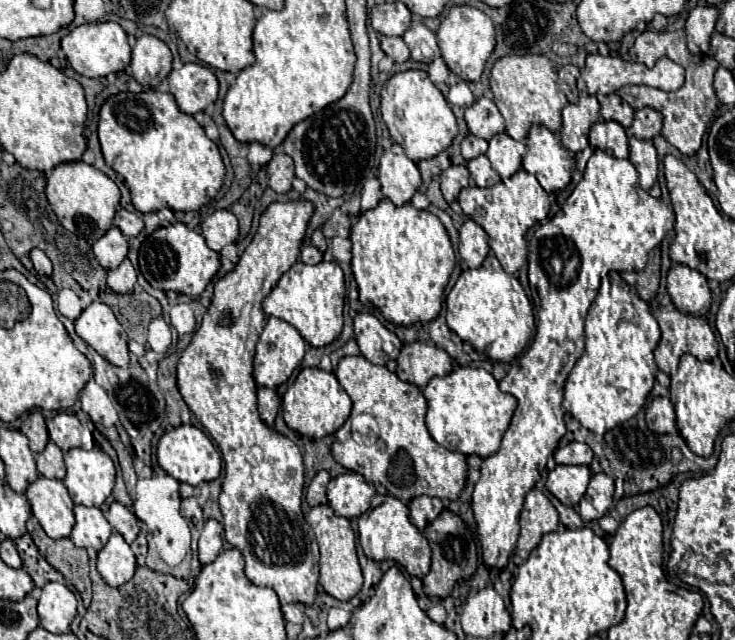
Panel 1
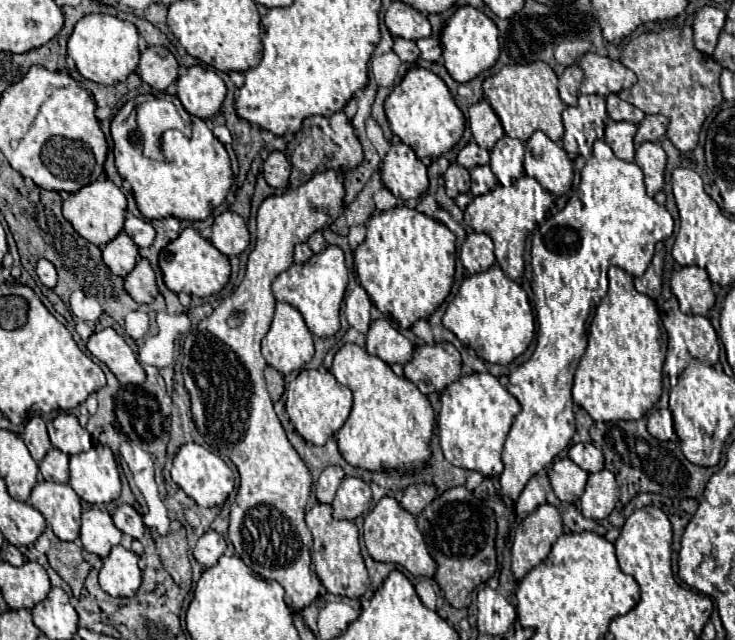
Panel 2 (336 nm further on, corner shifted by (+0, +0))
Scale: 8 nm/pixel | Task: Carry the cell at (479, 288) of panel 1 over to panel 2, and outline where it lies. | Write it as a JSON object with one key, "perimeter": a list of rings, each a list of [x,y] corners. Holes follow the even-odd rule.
{"perimeter":[[[498,265],[464,279],[456,297],[448,303],[442,323],[466,347],[472,347],[480,359],[498,365],[512,363],[534,339],[534,313],[528,295],[516,281],[508,279]]]}

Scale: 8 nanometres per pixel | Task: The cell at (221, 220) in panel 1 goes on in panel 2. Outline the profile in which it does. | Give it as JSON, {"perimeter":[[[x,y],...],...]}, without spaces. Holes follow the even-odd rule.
{"perimeter":[[[226,211],[214,219],[212,245],[224,255],[240,255],[248,249],[250,235],[244,219],[238,213]]]}

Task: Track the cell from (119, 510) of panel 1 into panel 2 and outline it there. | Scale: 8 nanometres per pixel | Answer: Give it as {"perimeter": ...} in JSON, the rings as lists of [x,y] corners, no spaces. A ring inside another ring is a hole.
{"perimeter":[[[120,505],[116,509],[116,513],[112,515],[112,519],[114,519],[114,525],[122,533],[126,533],[126,535],[130,535],[134,539],[142,539],[142,535],[144,535],[142,515],[132,505]]]}

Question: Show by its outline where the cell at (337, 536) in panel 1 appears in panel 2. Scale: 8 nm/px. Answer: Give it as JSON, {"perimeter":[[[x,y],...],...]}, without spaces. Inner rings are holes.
{"perimeter":[[[318,503],[306,513],[306,525],[312,531],[314,539],[314,569],[322,585],[332,593],[340,597],[362,597],[366,587],[370,585],[368,571],[364,567],[364,559],[360,555],[358,545],[358,529],[352,521],[336,521],[332,517],[332,507]]]}

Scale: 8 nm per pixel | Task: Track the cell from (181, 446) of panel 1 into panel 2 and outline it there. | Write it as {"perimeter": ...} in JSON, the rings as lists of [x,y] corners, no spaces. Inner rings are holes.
{"perimeter":[[[186,443],[180,447],[180,453],[172,463],[172,479],[180,489],[186,491],[200,507],[222,507],[228,495],[234,491],[234,473],[232,469],[214,453],[200,447],[198,443]]]}

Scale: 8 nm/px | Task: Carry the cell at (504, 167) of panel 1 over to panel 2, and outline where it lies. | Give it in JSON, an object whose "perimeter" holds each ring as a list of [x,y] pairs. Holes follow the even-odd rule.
{"perimeter":[[[502,137],[490,153],[490,167],[502,185],[512,185],[524,175],[524,145],[518,139]]]}

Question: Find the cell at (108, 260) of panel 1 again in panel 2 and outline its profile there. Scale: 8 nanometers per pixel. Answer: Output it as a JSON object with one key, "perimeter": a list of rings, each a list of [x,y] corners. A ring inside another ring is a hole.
{"perimeter":[[[122,231],[116,239],[112,239],[104,249],[102,249],[104,263],[110,267],[114,275],[126,277],[134,267],[136,267],[136,257],[138,257],[138,247],[136,243]]]}

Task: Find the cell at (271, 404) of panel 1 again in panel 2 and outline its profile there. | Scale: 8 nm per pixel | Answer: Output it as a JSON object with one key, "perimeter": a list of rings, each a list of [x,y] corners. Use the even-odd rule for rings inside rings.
{"perimeter":[[[266,367],[266,383],[268,383],[268,391],[270,391],[270,397],[272,401],[278,401],[284,393],[284,379],[282,375],[274,369],[274,367]]]}

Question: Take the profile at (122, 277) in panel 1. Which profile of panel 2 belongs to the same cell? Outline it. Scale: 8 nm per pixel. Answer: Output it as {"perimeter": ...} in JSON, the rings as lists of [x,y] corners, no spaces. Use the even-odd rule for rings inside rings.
{"perimeter":[[[148,259],[138,261],[134,271],[130,275],[126,275],[124,285],[126,285],[126,291],[130,293],[130,297],[134,297],[134,301],[138,301],[138,303],[152,303],[154,297],[160,293],[158,285],[156,285],[156,275],[154,275]]]}

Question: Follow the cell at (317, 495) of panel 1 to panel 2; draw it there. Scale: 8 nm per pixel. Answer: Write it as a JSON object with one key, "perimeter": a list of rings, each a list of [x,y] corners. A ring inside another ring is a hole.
{"perimeter":[[[326,467],[316,483],[316,497],[320,503],[332,503],[334,501],[334,495],[336,495],[336,489],[338,485],[342,483],[344,479],[344,469],[342,467]]]}

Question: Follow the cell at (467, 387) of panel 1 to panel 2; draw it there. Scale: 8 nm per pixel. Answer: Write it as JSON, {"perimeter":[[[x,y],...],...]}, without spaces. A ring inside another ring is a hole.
{"perimeter":[[[472,373],[460,377],[456,383],[448,385],[442,395],[440,395],[440,413],[438,413],[438,437],[440,437],[440,447],[446,457],[456,467],[470,469],[470,471],[480,471],[484,477],[498,477],[504,469],[502,465],[502,447],[506,441],[506,435],[510,431],[510,425],[520,413],[520,403],[508,393],[508,389],[490,373]]]}

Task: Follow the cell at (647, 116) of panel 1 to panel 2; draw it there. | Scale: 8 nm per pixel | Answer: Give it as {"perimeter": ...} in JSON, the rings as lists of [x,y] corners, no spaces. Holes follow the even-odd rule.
{"perimeter":[[[646,115],[642,119],[642,123],[638,125],[638,133],[634,137],[634,143],[636,145],[642,145],[646,141],[658,143],[664,137],[666,127],[668,127],[668,119],[664,115]]]}

